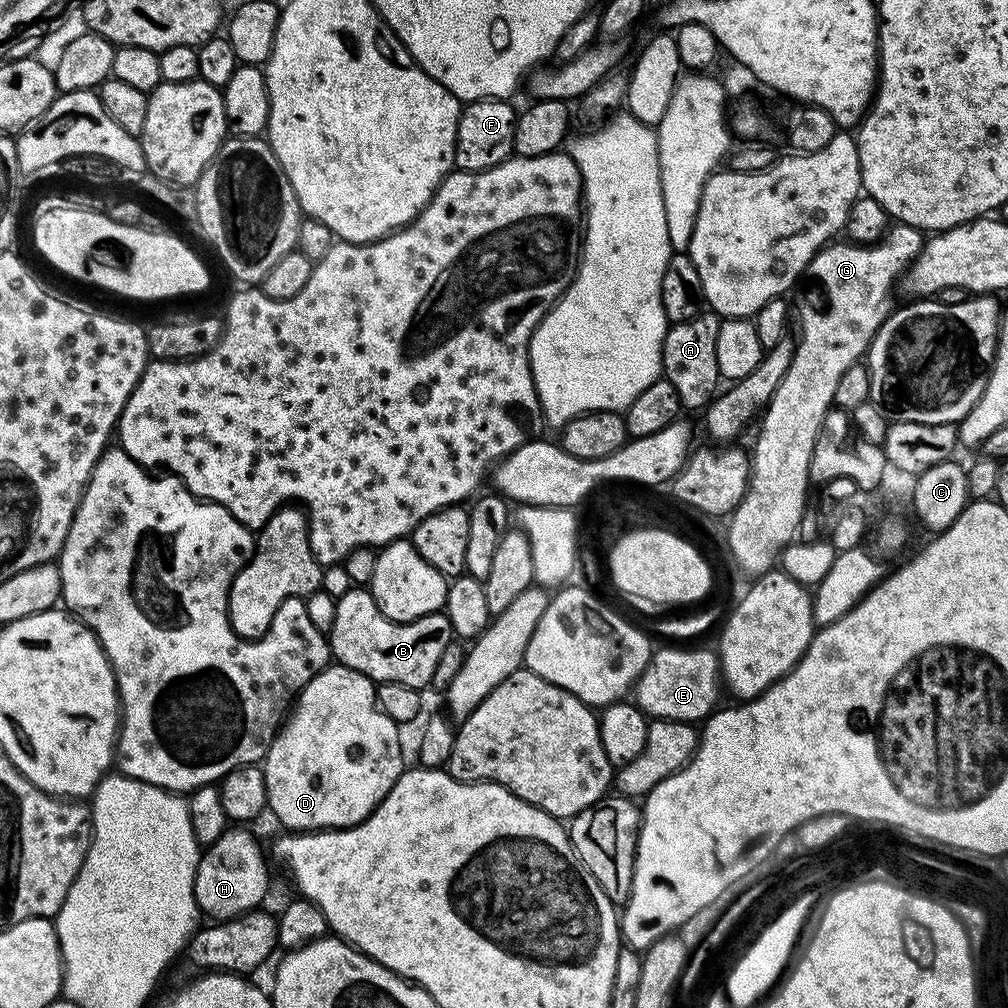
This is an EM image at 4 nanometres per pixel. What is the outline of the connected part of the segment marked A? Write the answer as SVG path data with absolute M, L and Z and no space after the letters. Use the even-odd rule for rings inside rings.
M706 310L688 323L669 327L664 338L663 358L661 360L662 372L665 379L668 379L678 392L681 407L687 411L688 409L699 409L699 411L705 409L717 391L718 382L720 383L720 367L717 365L717 336L720 321L721 317L717 313Z

